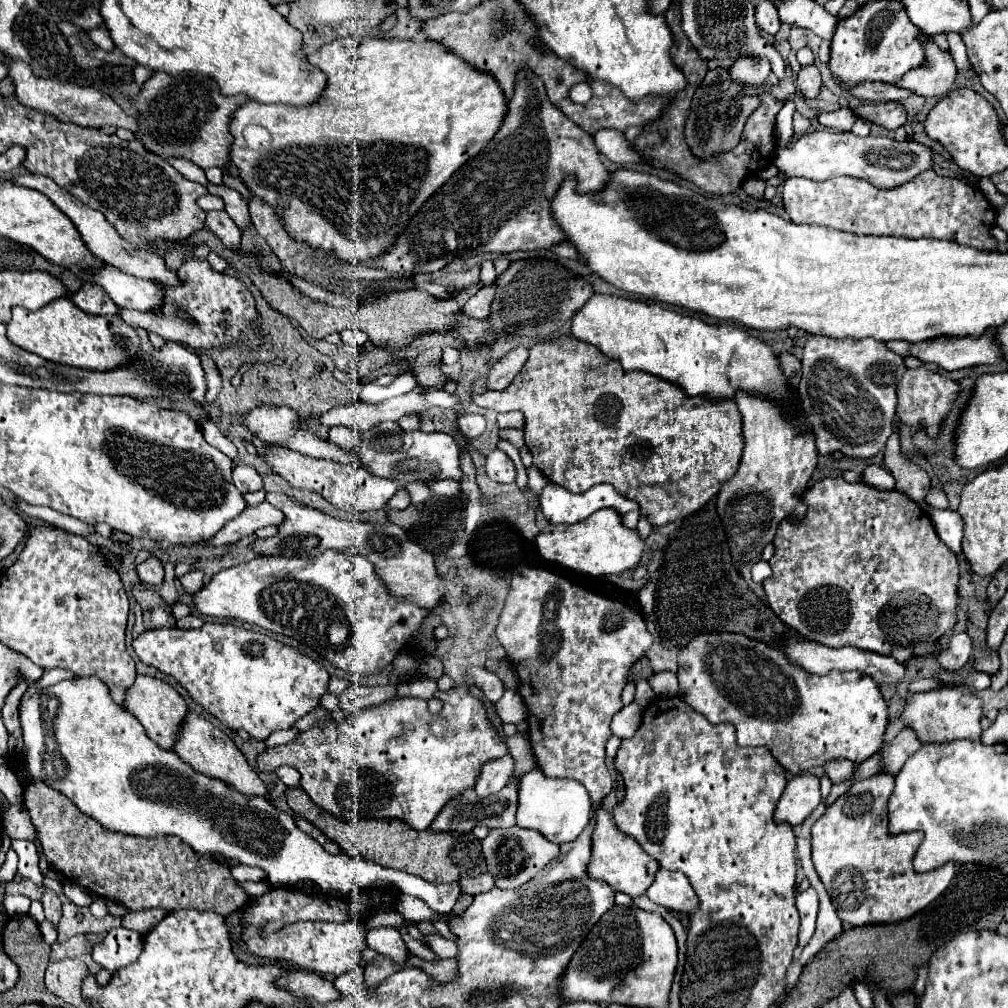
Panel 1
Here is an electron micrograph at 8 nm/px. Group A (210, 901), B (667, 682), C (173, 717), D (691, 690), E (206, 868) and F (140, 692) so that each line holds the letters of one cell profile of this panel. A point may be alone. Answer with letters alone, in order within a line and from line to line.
A E
B
C F
D

